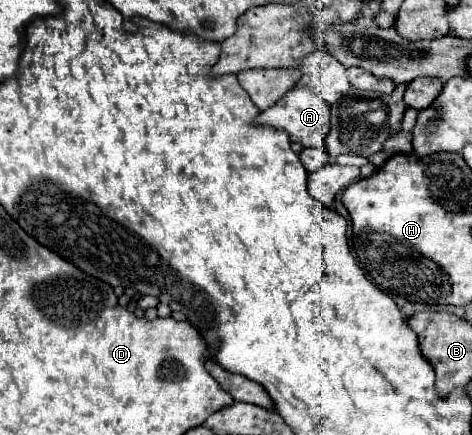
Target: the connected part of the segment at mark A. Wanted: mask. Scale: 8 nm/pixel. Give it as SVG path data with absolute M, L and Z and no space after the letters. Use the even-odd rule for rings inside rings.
M296 86L284 98L280 98L274 106L260 112L256 122L286 130L290 134L290 140L300 142L302 146L324 146L324 138L330 130L330 106L308 86Z

